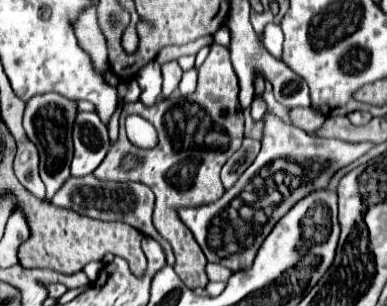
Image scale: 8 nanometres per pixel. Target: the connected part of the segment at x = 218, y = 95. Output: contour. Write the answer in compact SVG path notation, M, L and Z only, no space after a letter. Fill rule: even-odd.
M212 43L210 57L198 69L198 81L194 97L166 97L156 101L156 105L144 105L142 101L126 103L120 117L120 137L108 151L106 159L94 171L96 178L103 181L137 181L148 185L155 195L152 221L156 231L172 245L175 255L176 275L190 289L206 287L206 255L192 237L190 229L178 219L177 208L200 207L214 203L224 195L224 185L220 181L220 169L240 149L244 137L244 115L238 107L238 79L228 57L228 49ZM128 115L140 115L148 119L158 131L158 145L154 149L140 149L132 145L124 131L124 119ZM126 153L138 153L144 163L142 171L123 171L120 157Z

